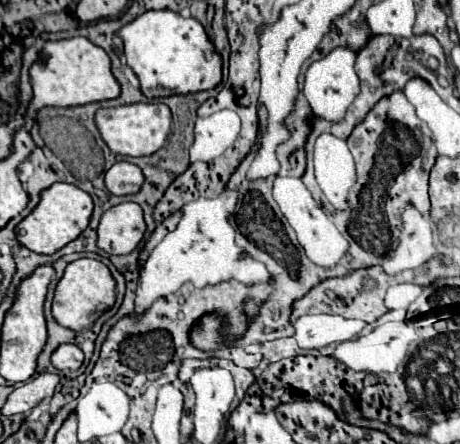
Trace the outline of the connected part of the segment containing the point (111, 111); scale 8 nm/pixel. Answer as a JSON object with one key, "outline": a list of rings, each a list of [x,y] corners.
{"outline":[[[130,103],[96,111],[96,127],[112,153],[140,157],[158,151],[170,135],[170,109],[164,103]]]}

